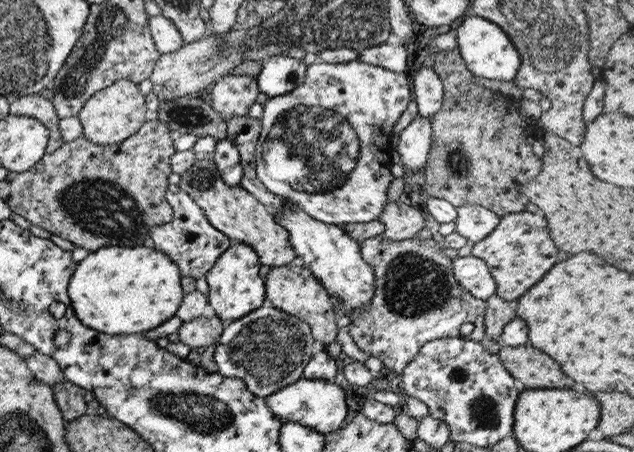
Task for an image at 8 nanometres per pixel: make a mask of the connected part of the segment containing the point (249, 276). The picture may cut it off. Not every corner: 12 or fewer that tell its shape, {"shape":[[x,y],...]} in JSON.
{"shape":[[236,243],[206,273],[207,302],[224,324],[262,304],[252,248]]}

